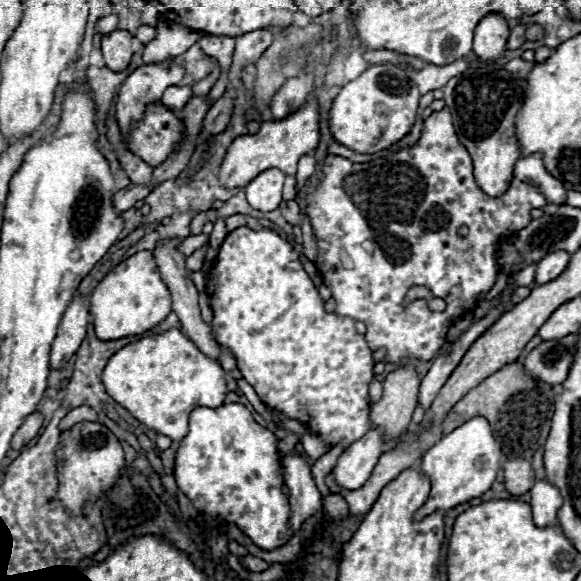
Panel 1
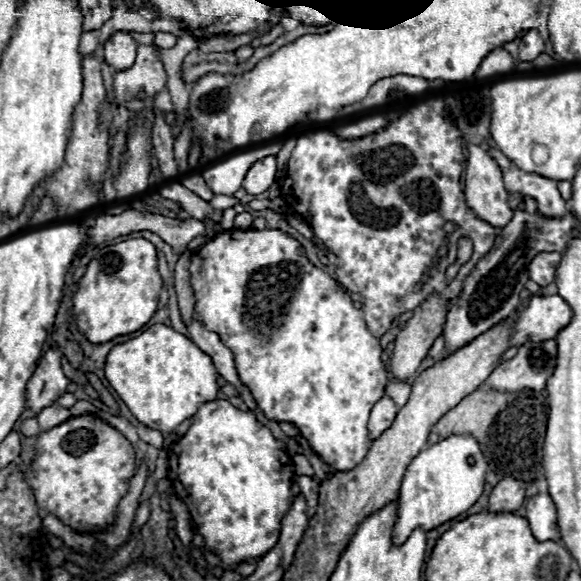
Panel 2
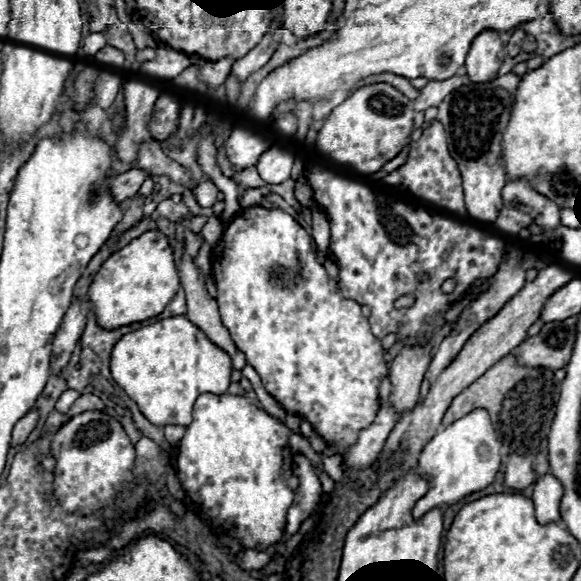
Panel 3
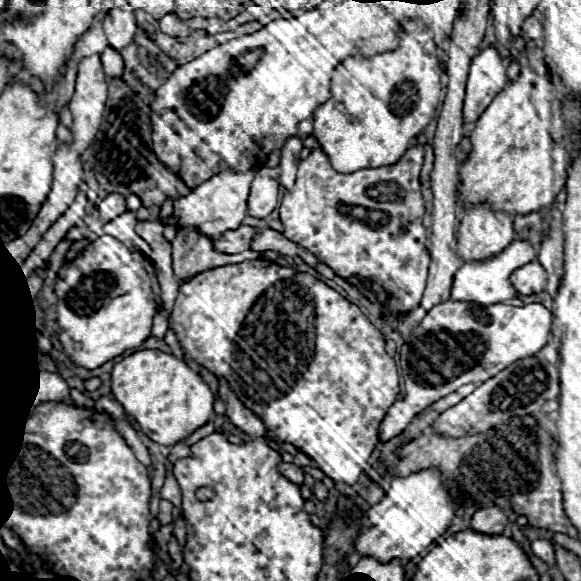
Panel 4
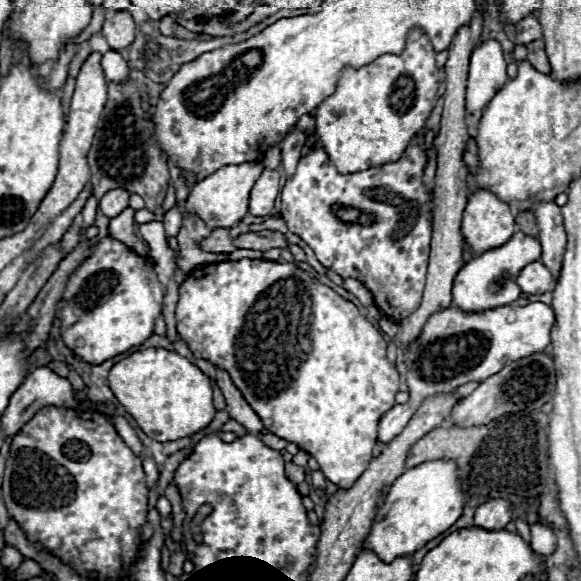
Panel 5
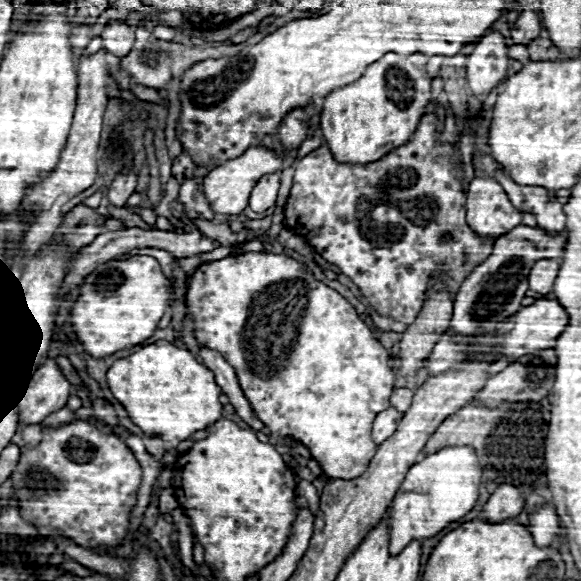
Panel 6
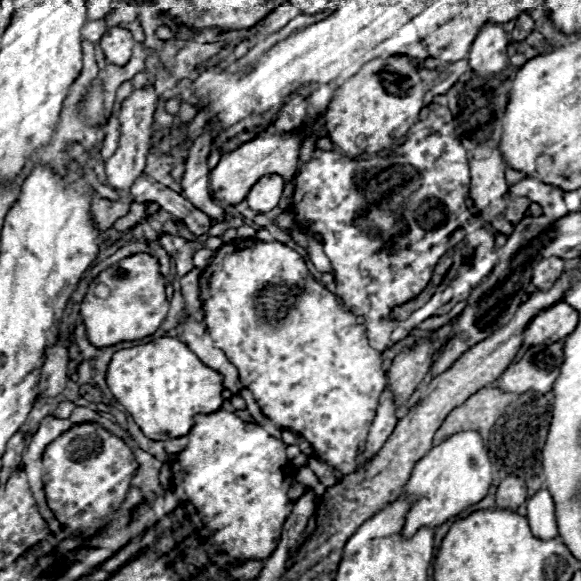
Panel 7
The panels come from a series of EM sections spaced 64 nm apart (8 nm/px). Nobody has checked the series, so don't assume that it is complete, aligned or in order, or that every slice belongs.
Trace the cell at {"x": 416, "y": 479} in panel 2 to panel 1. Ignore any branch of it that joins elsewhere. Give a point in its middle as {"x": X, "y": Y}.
{"x": 465, "y": 465}

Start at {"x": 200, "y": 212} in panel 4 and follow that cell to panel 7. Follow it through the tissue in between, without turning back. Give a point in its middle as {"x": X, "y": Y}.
{"x": 237, "y": 171}

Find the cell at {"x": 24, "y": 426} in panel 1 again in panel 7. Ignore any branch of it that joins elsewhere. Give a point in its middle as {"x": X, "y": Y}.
{"x": 15, "y": 447}

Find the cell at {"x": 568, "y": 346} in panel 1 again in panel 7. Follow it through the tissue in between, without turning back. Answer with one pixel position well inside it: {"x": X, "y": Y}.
{"x": 537, "y": 372}

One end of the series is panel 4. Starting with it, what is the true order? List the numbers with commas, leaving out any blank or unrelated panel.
4, 5, 6, 2, 7, 3, 1

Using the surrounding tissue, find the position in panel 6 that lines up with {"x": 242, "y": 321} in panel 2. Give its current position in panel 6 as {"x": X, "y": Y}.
{"x": 247, "y": 338}

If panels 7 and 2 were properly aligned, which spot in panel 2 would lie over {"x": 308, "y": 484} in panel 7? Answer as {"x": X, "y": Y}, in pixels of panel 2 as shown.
{"x": 306, "y": 476}

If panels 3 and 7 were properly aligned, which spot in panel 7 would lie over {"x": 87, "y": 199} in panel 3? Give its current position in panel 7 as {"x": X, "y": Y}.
{"x": 81, "y": 214}

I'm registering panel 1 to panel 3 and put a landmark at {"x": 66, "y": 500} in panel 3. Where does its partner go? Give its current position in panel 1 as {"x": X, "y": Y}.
{"x": 63, "y": 509}

